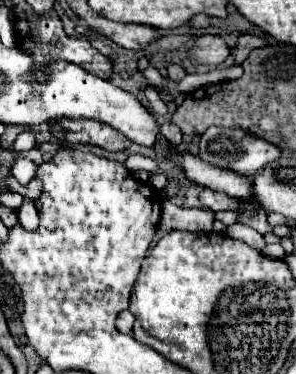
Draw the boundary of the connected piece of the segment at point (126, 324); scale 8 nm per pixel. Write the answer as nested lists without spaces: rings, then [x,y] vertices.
[[[124,310],[120,312],[118,320],[116,320],[116,328],[124,334],[132,334],[132,326],[134,326],[134,316],[130,314],[130,310]]]

